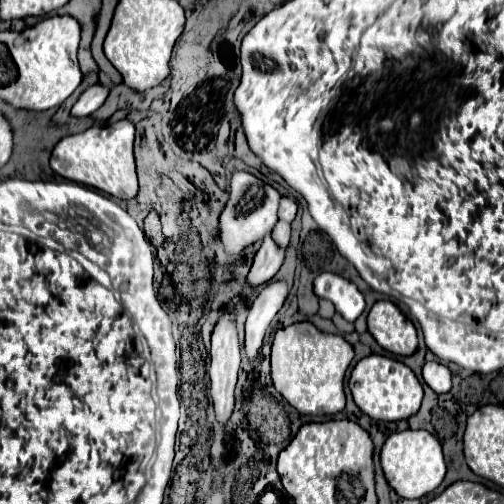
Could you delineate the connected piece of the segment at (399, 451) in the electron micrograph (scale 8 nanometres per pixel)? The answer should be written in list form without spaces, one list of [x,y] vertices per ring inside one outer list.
[[[399,431],[387,437],[381,449],[381,467],[385,473],[387,483],[395,489],[399,497],[405,499],[419,499],[433,489],[437,489],[445,477],[445,461],[441,453],[441,443],[429,431]]]

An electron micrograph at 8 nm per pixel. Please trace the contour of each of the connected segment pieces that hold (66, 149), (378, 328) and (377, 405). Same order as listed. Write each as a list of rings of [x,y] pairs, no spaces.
[[[121,119],[105,127],[93,125],[81,133],[61,139],[51,153],[49,165],[57,175],[69,181],[93,187],[117,199],[133,199],[137,195],[133,135],[135,135],[135,127],[129,119]]]
[[[377,301],[367,315],[369,333],[389,353],[413,355],[417,349],[417,331],[413,323],[391,301]]]
[[[369,355],[363,357],[351,371],[349,389],[357,407],[377,421],[399,421],[409,419],[421,407],[423,387],[415,373],[401,361],[395,361],[385,355]]]

